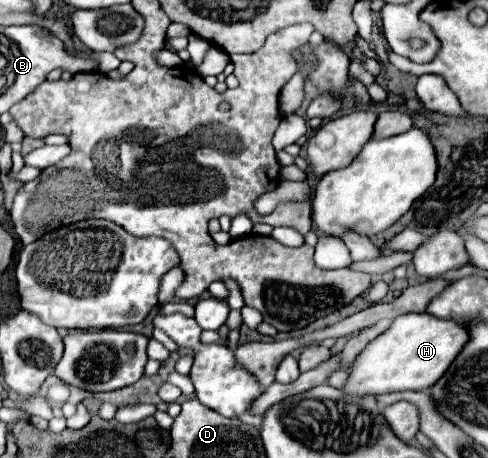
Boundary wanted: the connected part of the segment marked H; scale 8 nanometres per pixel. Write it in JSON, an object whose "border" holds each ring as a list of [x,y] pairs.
{"border":[[[411,312],[393,320],[387,332],[375,338],[357,358],[349,372],[345,392],[357,396],[375,396],[397,390],[425,390],[433,386],[465,346],[469,332],[465,324],[441,320],[429,312]]]}

